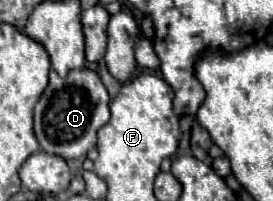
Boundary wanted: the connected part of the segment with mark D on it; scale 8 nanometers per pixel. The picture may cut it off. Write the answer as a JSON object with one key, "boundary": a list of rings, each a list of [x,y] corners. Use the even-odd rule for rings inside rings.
{"boundary":[[[71,71],[67,77],[49,73],[49,85],[35,105],[35,137],[39,147],[49,153],[69,159],[85,157],[95,147],[97,129],[109,121],[109,93],[95,71]]]}

